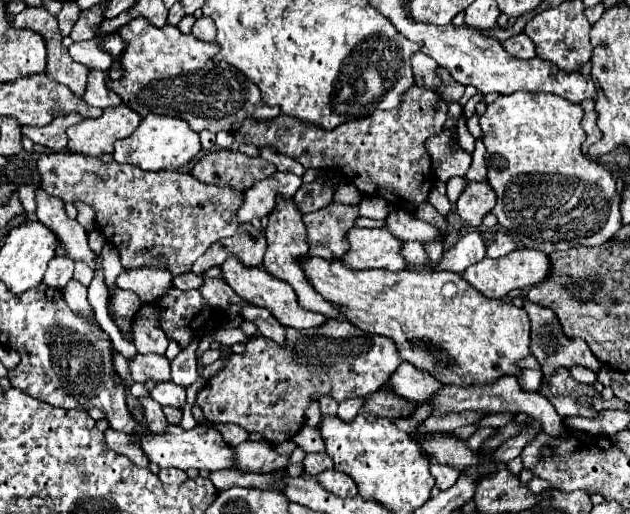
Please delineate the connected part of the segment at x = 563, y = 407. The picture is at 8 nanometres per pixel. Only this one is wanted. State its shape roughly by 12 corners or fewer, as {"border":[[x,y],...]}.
{"border":[[551,398],[561,418],[595,416],[593,408],[577,406],[575,400]]}

